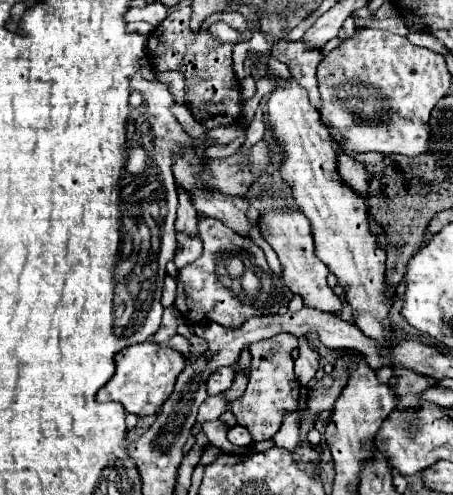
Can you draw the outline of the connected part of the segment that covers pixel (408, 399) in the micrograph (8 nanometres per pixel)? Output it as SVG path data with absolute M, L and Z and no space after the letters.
M391 367L391 369L393 369L393 375L395 375L395 379L397 379L397 383L393 385L393 393L399 397L397 407L421 407L421 403L425 403L425 401L419 399L421 391L437 385L437 381L425 379L425 375L417 375L415 371L405 371L405 367Z

